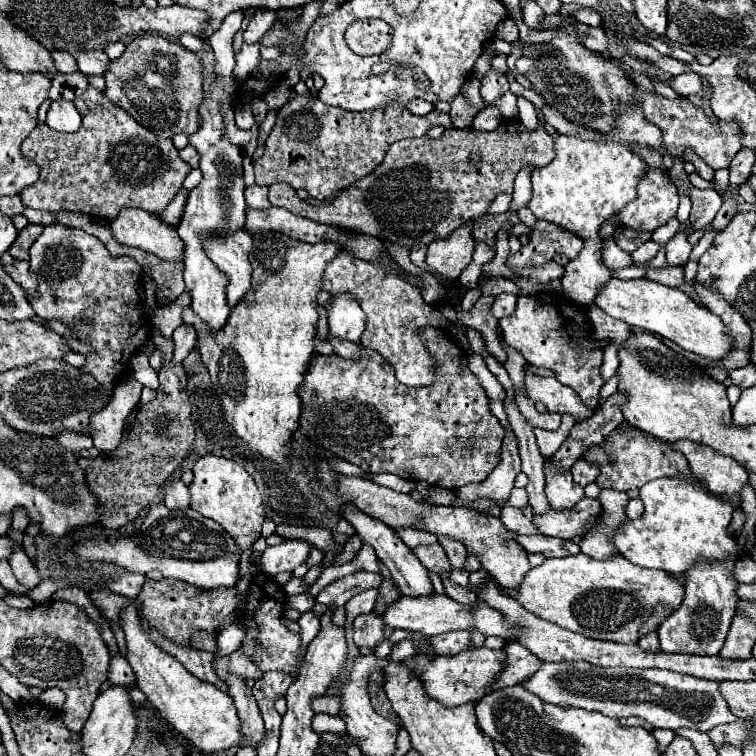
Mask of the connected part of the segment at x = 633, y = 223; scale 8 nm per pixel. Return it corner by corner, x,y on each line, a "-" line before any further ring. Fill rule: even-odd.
650,166
638,182
636,198
616,216
620,226
654,232
658,226
666,224
668,218
676,216
676,210
678,190
674,182
664,170

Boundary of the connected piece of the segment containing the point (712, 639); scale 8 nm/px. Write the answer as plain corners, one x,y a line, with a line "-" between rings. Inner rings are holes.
734,556
730,560
714,560
712,562
694,562
684,574
684,588
686,596
680,608
668,616
660,628
660,650
662,652
676,652
676,654
700,654
700,656
714,656
722,650
726,640
732,616
736,614
738,604
738,580
732,576
734,570

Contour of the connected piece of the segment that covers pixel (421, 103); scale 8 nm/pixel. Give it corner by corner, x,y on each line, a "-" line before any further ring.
412,100
408,110
410,110
412,114
418,114
418,116
426,116
428,112
432,112
432,110
434,110
434,106
432,106
430,102
426,102
426,100

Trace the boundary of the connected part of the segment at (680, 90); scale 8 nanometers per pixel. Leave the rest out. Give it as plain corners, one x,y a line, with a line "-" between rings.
688,72
688,74
680,74
680,76
674,76
672,82
670,82
672,90
678,94
678,96
692,96
692,94
700,94
702,92
702,80
698,74
694,72

